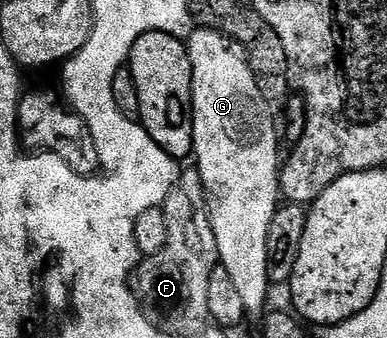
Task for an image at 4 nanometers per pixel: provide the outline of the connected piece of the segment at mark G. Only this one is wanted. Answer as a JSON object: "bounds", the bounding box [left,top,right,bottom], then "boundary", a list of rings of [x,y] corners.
{"bounds":[187,28,279,319],"boundary":[[[204,28],[194,29],[187,39],[189,47],[189,59],[193,69],[193,152],[192,157],[197,158],[195,168],[203,180],[205,189],[205,199],[209,205],[209,215],[211,216],[211,228],[215,232],[215,244],[217,245],[217,256],[219,264],[227,268],[227,276],[231,276],[231,281],[243,299],[243,308],[250,319],[264,319],[267,313],[265,305],[269,302],[269,261],[267,260],[267,236],[271,228],[271,220],[279,213],[277,198],[279,199],[279,158],[277,162],[277,138],[279,142],[279,126],[273,123],[274,111],[268,102],[263,100],[263,92],[259,92],[259,84],[255,84],[255,72],[251,72],[249,58],[245,55],[245,49],[236,40],[221,34],[218,30],[206,30]]]}

